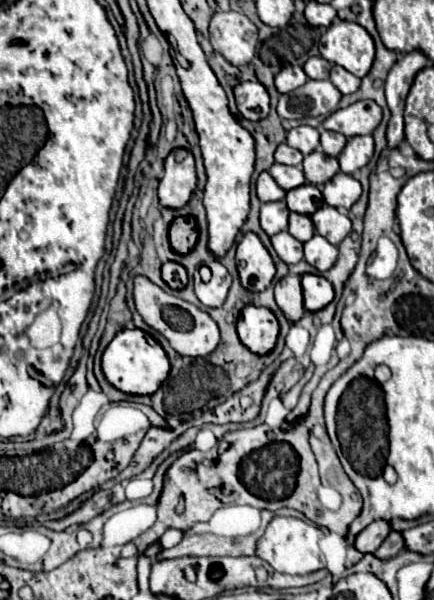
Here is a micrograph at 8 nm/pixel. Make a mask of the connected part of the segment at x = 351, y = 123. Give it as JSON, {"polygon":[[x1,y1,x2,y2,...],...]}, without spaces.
{"polygon":[[356,101,344,109,334,111,324,119,324,129,338,131,344,137,356,135,372,135,372,131,382,121,382,109,374,101]]}

